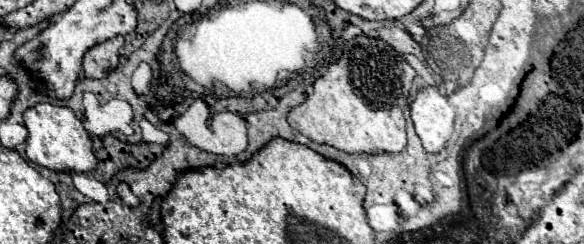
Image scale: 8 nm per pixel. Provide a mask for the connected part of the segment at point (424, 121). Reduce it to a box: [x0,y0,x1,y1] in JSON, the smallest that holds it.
[410,87,456,153]

